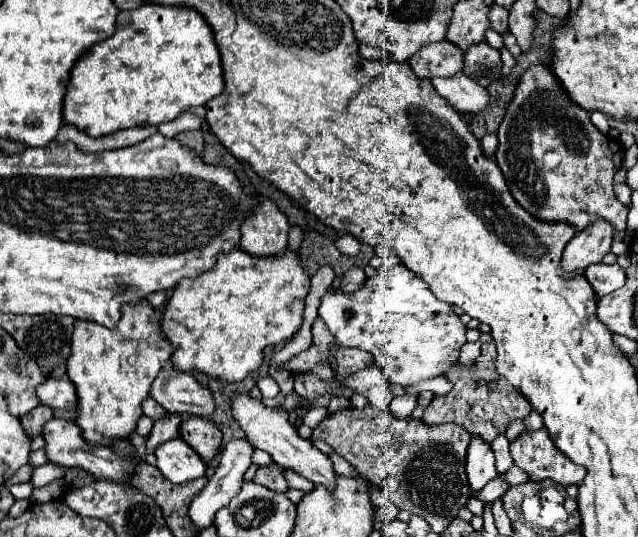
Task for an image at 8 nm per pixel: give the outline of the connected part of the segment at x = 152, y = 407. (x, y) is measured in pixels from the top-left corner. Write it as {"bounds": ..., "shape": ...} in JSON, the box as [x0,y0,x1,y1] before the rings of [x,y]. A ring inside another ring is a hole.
{"bounds":[142,395,164,421],"shape":[[[150,395],[142,401],[142,411],[144,411],[144,415],[146,417],[150,417],[150,419],[154,419],[154,421],[158,421],[158,419],[162,419],[164,417],[164,407],[162,405],[158,405]]]}

